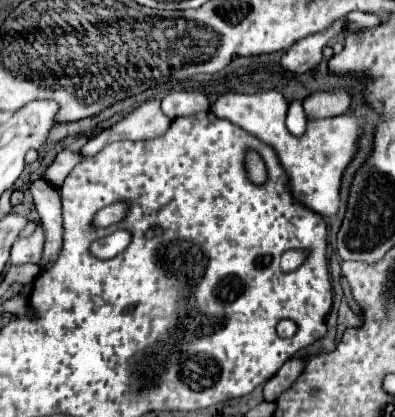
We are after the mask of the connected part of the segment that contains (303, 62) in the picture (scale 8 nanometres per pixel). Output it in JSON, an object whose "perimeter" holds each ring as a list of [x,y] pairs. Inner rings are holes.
{"perimeter":[[[346,19],[338,21],[332,29],[324,31],[324,33],[318,33],[318,35],[312,35],[312,37],[306,37],[304,41],[298,41],[296,45],[292,45],[288,51],[284,51],[282,59],[280,59],[280,65],[286,69],[286,71],[292,71],[292,73],[308,73],[310,69],[316,69],[322,61],[322,47],[328,39],[332,39],[334,35],[342,35],[345,33],[345,27],[347,24]]]}

